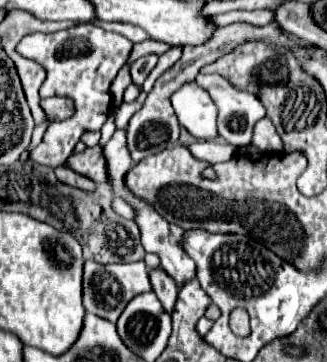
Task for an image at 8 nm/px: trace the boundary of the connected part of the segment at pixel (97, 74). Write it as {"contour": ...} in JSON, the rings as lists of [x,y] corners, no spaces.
{"contour":[[[78,24],[54,34],[28,34],[16,46],[16,52],[24,58],[32,58],[42,64],[48,72],[40,96],[66,96],[74,100],[74,116],[49,125],[42,142],[30,152],[30,160],[36,164],[44,164],[50,168],[58,168],[66,162],[66,158],[74,152],[74,146],[80,142],[86,132],[100,132],[102,124],[108,118],[108,110],[112,104],[110,84],[116,78],[118,70],[128,62],[132,52],[132,42],[120,34],[106,32],[92,24]]]}

